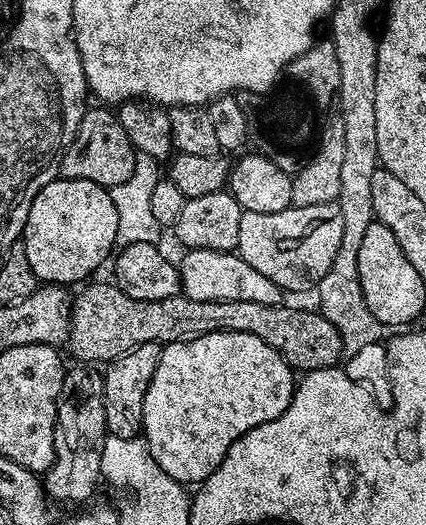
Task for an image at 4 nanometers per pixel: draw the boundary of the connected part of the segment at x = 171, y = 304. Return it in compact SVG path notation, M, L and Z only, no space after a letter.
M91 281L82 288L83 292L74 296L71 305L71 337L69 348L76 355L76 360L87 365L106 365L111 360L129 353L137 345L158 343L166 345L177 343L181 339L195 339L198 335L208 335L218 331L236 331L237 333L253 333L253 337L261 337L292 369L300 372L316 371L326 367L334 367L340 361L339 354L345 348L337 329L329 325L329 321L320 315L318 310L306 311L303 307L287 307L288 305L257 305L257 301L193 301L180 293L173 297L165 297L165 301L137 301L116 287L114 282L95 283Z

